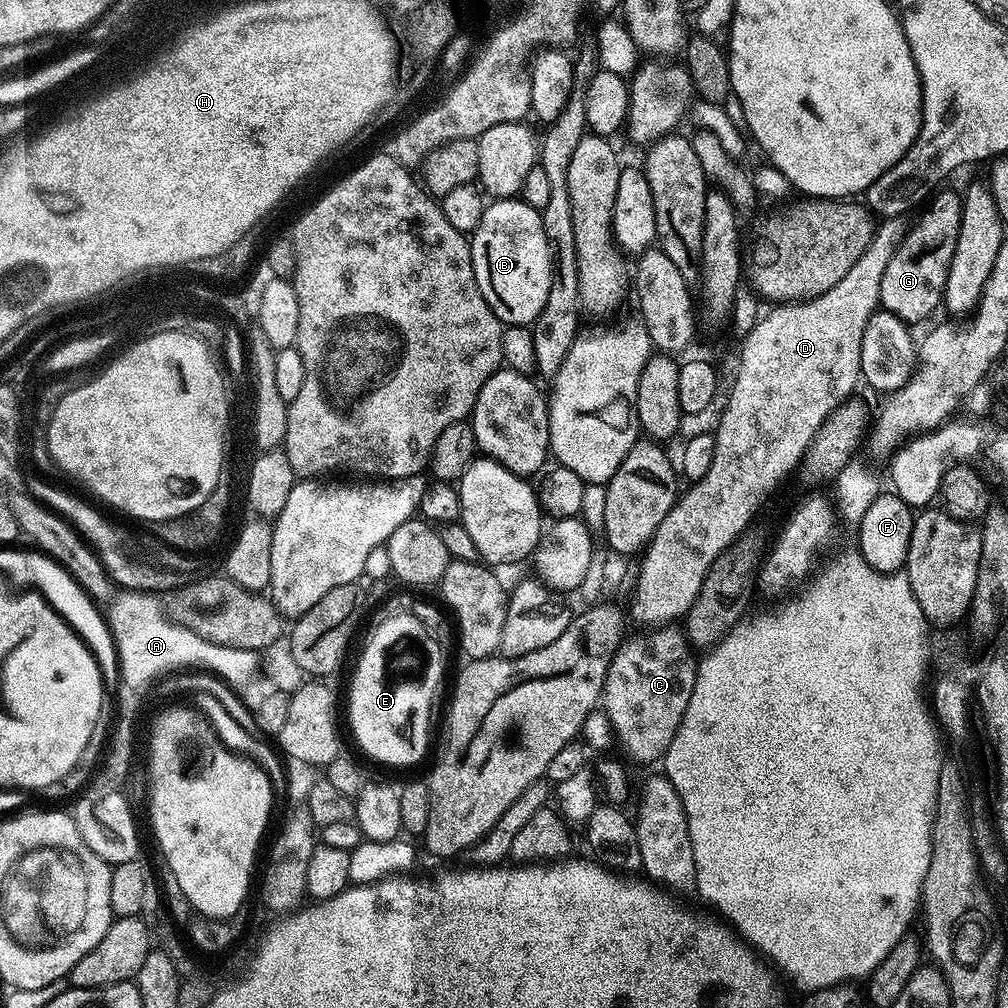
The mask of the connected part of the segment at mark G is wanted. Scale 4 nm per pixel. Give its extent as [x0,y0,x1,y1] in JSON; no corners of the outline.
[880,192,962,326]

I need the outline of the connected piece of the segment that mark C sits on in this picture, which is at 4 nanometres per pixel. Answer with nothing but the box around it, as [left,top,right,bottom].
[602,626,698,764]

